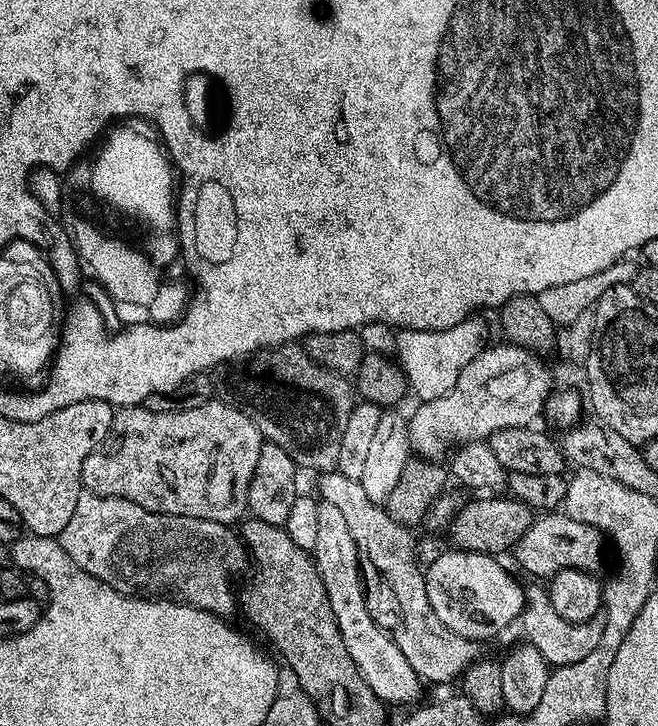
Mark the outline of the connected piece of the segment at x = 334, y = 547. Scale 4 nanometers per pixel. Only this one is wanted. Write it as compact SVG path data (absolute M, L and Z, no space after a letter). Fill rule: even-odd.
M326 503L317 507L316 517L316 569L322 578L322 586L326 586L326 598L330 602L330 610L334 610L342 642L346 642L346 654L350 654L354 666L358 666L358 674L362 674L366 686L370 686L370 690L374 690L376 697L383 700L385 705L408 704L416 699L419 701L422 687L420 675L414 670L414 666L410 666L410 662L406 662L406 654L398 650L391 635L376 625L368 604L364 601L360 554L356 551L356 543L346 526L346 518L338 510L338 506Z

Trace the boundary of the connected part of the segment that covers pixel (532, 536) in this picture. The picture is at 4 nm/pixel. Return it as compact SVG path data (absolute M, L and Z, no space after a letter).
M553 510L533 519L530 530L526 530L526 534L522 534L516 543L514 555L521 570L532 576L551 578L562 570L582 570L596 574L604 564L604 544L606 548L604 533L594 526L586 526L586 522L574 522L574 518L564 515L563 511Z

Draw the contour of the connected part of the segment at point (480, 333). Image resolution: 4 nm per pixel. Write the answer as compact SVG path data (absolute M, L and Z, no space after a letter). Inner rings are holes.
M469 318L458 322L458 326L450 326L446 330L423 332L405 328L397 331L395 359L398 361L404 376L408 380L409 389L416 392L417 401L442 398L458 382L458 374L470 366L470 362L485 347L484 324L480 318Z

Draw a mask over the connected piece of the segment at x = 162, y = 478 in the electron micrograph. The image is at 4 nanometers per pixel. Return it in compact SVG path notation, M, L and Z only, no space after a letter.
M213 398L202 406L173 412L155 412L143 406L120 408L112 417L112 431L86 458L81 485L99 496L134 502L147 512L206 518L210 522L235 525L235 520L239 521L248 512L250 478L254 474L254 466L258 466L260 447L266 441L258 426L254 426L241 408L219 399Z

